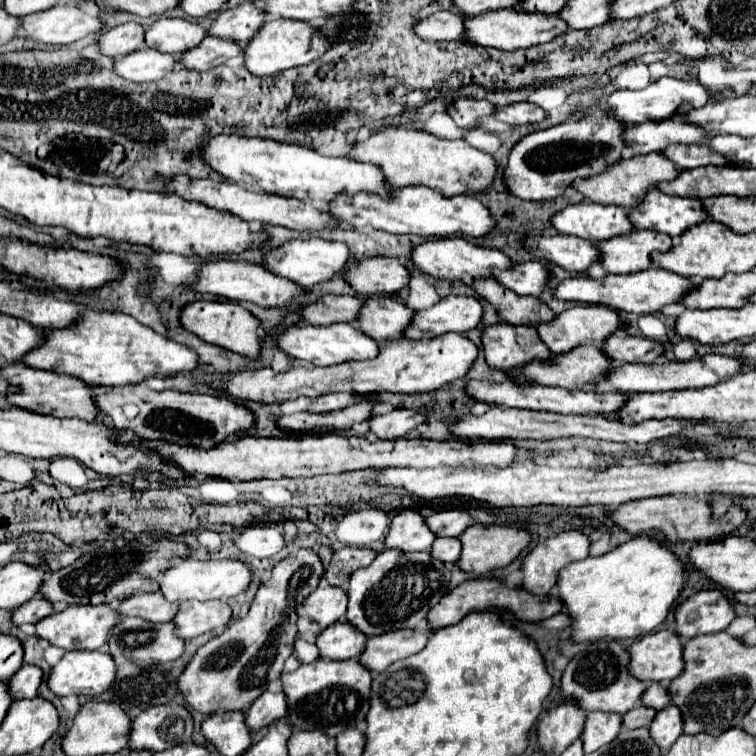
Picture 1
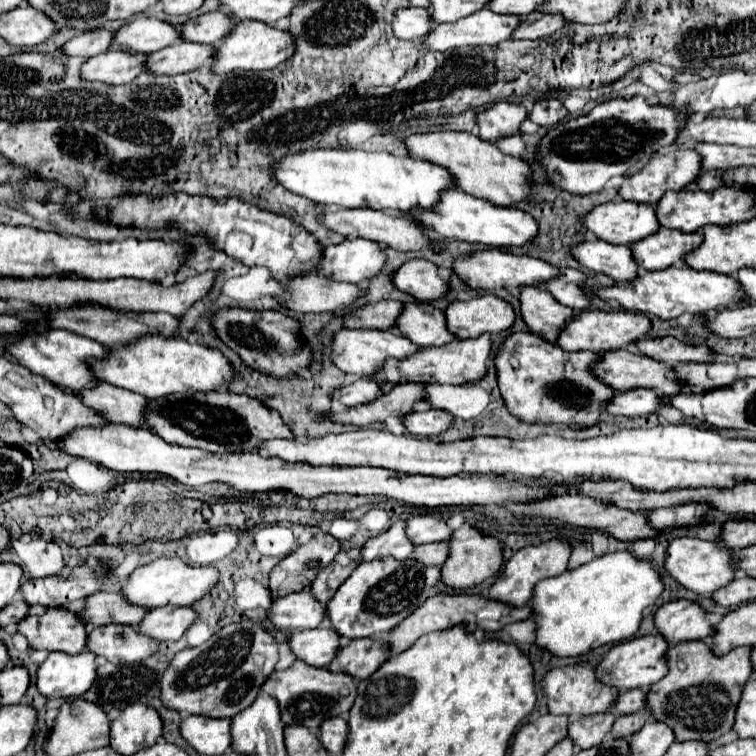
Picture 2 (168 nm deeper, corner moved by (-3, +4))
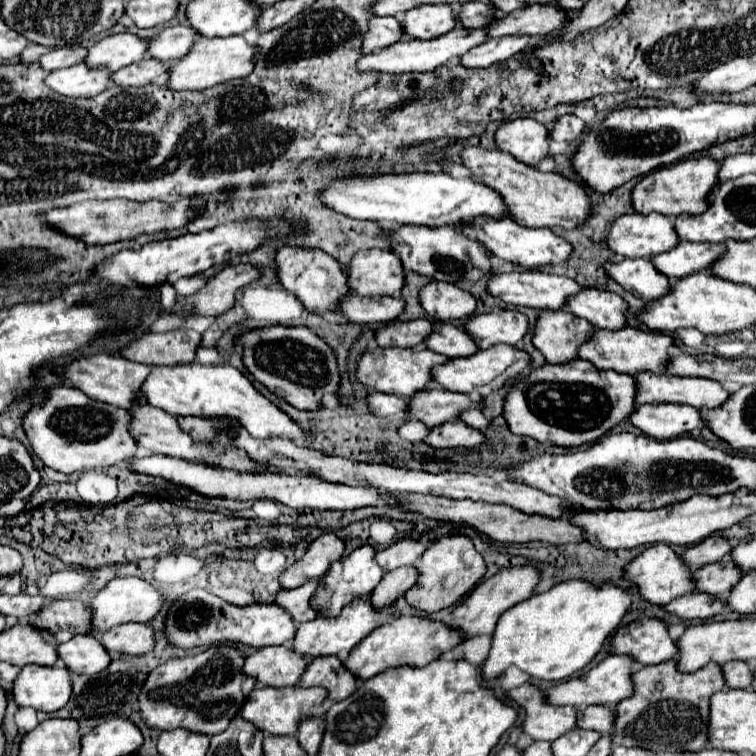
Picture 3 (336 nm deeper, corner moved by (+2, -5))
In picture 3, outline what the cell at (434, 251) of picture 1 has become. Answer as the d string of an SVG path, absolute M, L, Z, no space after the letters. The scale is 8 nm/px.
M524 270L524 272L508 272L508 274L492 274L488 278L488 286L486 290L504 300L506 304L516 304L516 306L530 306L536 310L544 310L544 308L552 308L558 310L564 306L566 298L580 292L582 286L578 286L574 280L566 278L566 276L556 276L556 274L544 274L540 270Z

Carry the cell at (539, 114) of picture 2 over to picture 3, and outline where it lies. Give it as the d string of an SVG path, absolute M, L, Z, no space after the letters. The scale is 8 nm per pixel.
M566 114L566 116L560 116L558 120L554 120L554 124L550 128L550 140L576 142L582 136L582 130L584 130L584 122L580 118L576 118L574 114Z

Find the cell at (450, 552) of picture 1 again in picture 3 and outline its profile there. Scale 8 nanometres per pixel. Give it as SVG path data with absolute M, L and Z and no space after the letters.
M402 566L398 570L392 570L390 574L386 574L382 578L382 582L374 588L372 594L372 604L376 608L384 608L394 604L394 600L398 600L408 588L414 586L414 582L418 580L418 570L412 566Z

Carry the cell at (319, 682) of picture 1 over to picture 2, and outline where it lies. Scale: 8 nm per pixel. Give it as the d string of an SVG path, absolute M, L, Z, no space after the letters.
M295 661L285 671L273 671L261 685L261 691L277 699L283 723L305 725L307 729L317 729L327 717L347 717L347 709L351 709L351 701L355 701L355 681L351 681L351 677L331 673L325 667L313 669L303 665L303 661Z

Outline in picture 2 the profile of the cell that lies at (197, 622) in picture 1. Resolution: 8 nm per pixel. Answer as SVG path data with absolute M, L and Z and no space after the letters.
M191 607L175 609L149 609L135 629L155 641L175 641L185 635L197 613Z

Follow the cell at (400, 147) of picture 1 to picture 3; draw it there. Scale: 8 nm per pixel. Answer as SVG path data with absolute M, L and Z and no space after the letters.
M466 146L460 150L462 164L472 172L472 178L482 178L486 186L498 190L502 200L510 210L510 218L522 222L530 228L576 228L590 216L590 200L586 190L556 174L556 172L540 172L532 166L510 158L510 154L502 150L488 150L480 146Z

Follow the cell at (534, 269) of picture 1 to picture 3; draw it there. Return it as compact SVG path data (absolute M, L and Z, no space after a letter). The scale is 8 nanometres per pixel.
M584 288L574 294L574 298L568 298L566 308L578 318L586 318L590 324L594 324L594 328L620 330L622 326L626 326L626 302L614 292Z

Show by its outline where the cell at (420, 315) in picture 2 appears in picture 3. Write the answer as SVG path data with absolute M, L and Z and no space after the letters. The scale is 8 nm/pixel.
M434 320L434 334L430 334L430 338L426 338L424 346L428 350L448 356L448 358L470 356L478 350L474 340L462 328L456 328L452 324L438 322L438 320Z

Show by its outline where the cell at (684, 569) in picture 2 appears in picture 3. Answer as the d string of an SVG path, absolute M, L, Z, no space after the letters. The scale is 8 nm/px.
M654 544L646 548L642 554L638 554L626 568L628 580L638 584L640 594L644 600L652 604L666 604L672 602L674 598L680 598L680 594L690 594L694 592L694 572L682 558L668 546L668 544Z

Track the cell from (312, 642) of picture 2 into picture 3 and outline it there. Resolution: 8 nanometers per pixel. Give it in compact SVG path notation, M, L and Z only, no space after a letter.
M268 646L244 662L244 672L266 686L294 686L306 672L306 658L294 654L290 646Z

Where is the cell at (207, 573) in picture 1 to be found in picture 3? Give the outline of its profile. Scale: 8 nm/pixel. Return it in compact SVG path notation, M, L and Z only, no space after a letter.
M136 576L114 578L106 584L106 588L90 604L90 608L94 612L92 636L98 636L100 632L106 632L124 622L150 622L160 612L164 602L166 602L166 598L162 598L162 594L158 594L158 590L154 590L154 586L150 582L146 582L144 578L136 578Z

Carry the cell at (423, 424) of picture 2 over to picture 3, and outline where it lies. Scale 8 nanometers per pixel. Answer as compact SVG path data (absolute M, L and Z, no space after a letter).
M444 422L442 426L434 426L428 436L424 438L424 442L432 448L456 448L456 446L478 446L480 442L484 442L484 434L476 428L470 428L462 422Z

